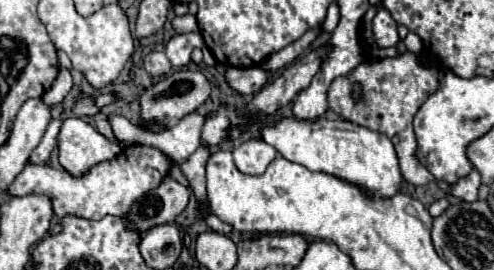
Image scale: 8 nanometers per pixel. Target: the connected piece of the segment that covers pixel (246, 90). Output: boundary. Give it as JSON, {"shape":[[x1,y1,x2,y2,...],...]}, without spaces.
{"shape":[[227,67,225,71,227,83,241,95,255,95,259,89,263,89,271,81,271,75,273,73,263,67,249,67,249,69]]}

